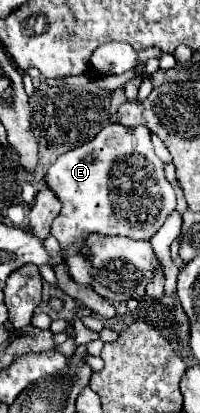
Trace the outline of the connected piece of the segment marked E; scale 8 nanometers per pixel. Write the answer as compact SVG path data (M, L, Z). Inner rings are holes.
M122 125L104 127L92 141L60 155L46 173L46 183L62 201L62 211L52 223L50 233L60 241L68 255L74 281L90 285L86 261L78 261L76 243L88 233L130 235L130 239L150 239L176 209L174 187L166 181L162 161L156 157L150 131L146 127L126 129Z

